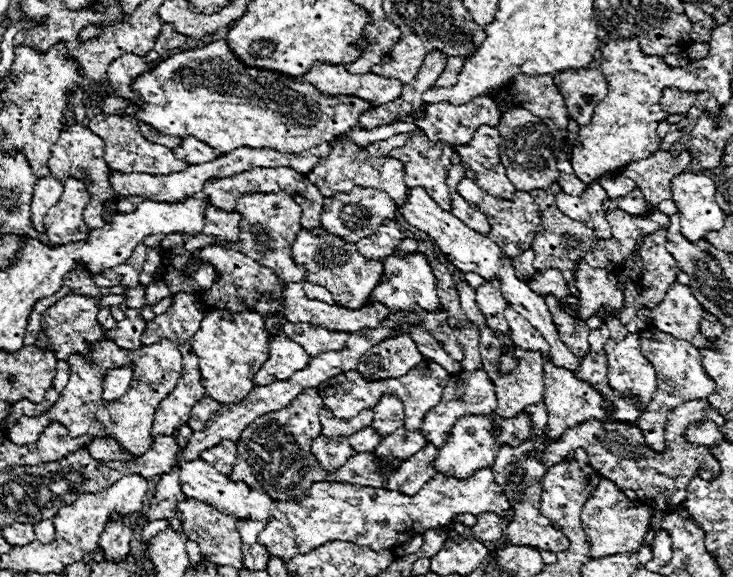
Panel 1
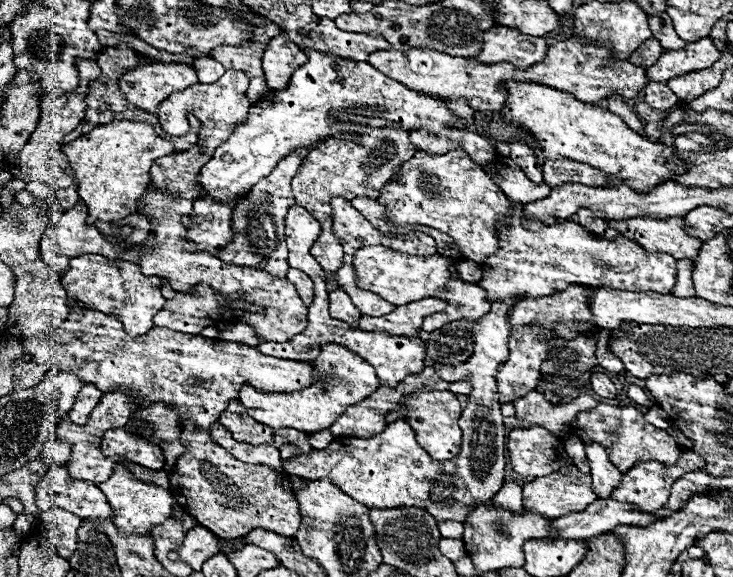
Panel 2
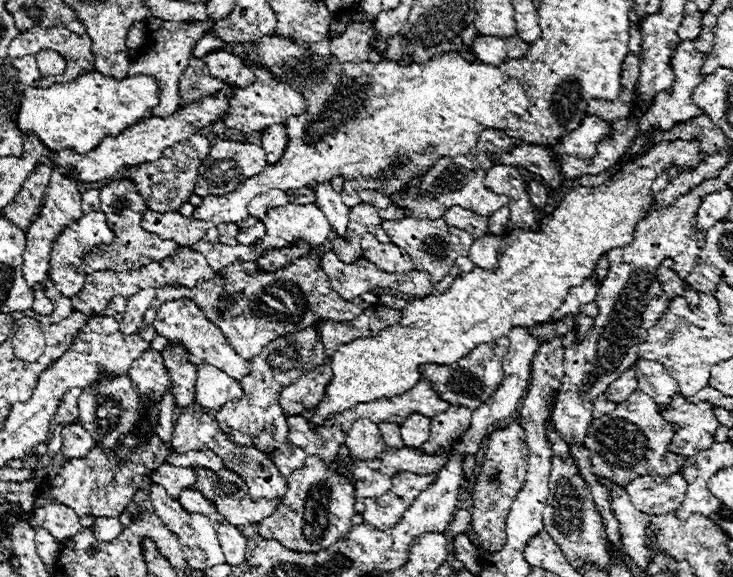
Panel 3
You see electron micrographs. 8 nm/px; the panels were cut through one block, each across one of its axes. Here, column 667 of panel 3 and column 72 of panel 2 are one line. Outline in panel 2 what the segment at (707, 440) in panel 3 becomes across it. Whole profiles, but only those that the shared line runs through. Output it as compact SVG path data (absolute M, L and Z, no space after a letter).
M86 384L86 388L82 388L82 392L78 394L74 408L70 410L70 420L74 420L74 424L86 424L88 416L92 414L94 406L102 400L102 396L102 390L98 390L94 384Z

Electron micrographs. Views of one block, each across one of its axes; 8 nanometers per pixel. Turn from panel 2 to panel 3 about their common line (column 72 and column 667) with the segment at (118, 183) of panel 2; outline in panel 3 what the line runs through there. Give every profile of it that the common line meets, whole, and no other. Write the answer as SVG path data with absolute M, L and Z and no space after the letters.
M698 138L658 142L656 146L650 148L650 152L628 162L618 174L614 174L602 186L596 186L596 188L578 186L570 190L558 202L558 206L544 216L538 230L522 230L522 228L510 230L500 244L496 268L484 270L476 266L472 272L460 274L446 292L408 302L406 308L402 310L404 316L396 326L390 326L372 338L356 338L354 342L342 344L330 360L334 378L326 388L324 400L318 404L318 408L310 416L310 424L322 426L328 414L350 410L352 406L360 402L400 396L402 392L410 390L420 380L420 372L418 372L420 364L448 366L458 362L472 348L498 340L500 336L506 336L516 326L534 326L538 322L548 322L552 314L556 312L556 308L560 308L560 304L566 300L570 288L582 286L584 280L594 274L596 262L600 260L602 254L606 254L612 248L624 248L632 244L636 224L650 212L650 206L654 202L652 182L662 172L668 172L672 164L678 166L680 172L688 172L696 168L702 160L706 160L706 154L700 152Z

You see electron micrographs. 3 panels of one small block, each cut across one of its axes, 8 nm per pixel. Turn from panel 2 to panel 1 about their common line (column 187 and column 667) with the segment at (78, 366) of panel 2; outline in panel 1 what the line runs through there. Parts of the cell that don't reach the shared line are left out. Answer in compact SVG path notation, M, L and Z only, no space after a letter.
M654 326L646 328L638 336L640 336L640 350L650 360L650 364L656 368L658 388L656 388L656 394L652 396L650 406L646 408L646 412L640 414L640 418L634 424L642 430L644 442L648 444L648 448L652 448L654 452L664 452L664 448L666 448L664 432L666 432L666 416L668 416L668 412L672 412L676 406L680 406L680 404L684 404L688 400L706 398L708 394L712 394L716 390L716 384L704 372L700 350L692 342L676 338L672 334L666 334L662 330L654 328Z

